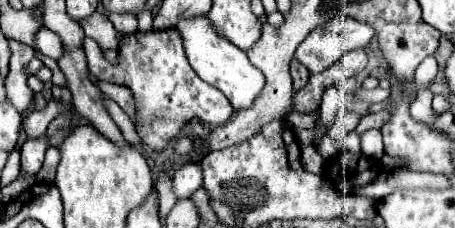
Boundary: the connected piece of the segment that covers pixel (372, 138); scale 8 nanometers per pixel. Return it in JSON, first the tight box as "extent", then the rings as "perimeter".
{"extent":[360,129,384,159],"perimeter":[[[368,129],[360,135],[362,141],[362,151],[368,157],[380,159],[384,155],[384,145],[382,145],[382,135],[378,133],[378,129]]]}

